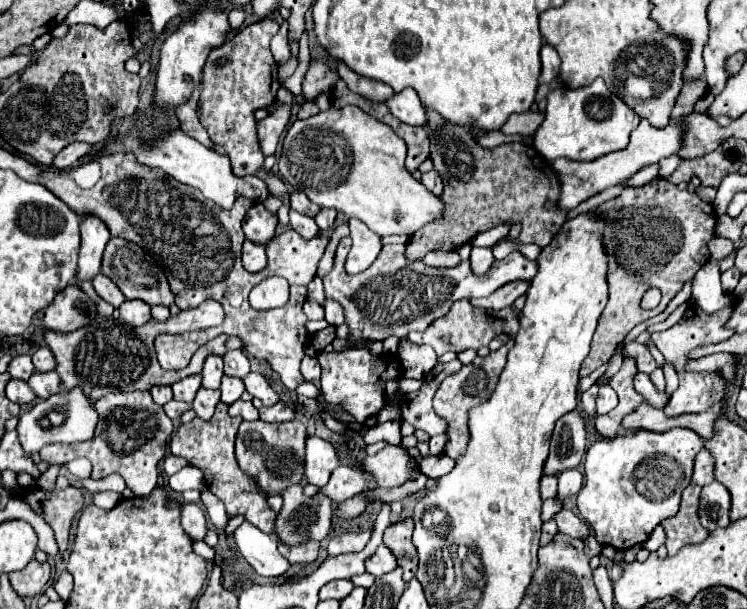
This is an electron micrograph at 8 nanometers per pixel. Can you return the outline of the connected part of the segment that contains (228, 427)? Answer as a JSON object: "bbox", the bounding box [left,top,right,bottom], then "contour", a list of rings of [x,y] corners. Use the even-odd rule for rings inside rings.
{"bbox":[170,402,276,534],"contour":[[[220,402],[216,406],[216,412],[214,412],[212,420],[194,418],[192,422],[182,424],[170,440],[170,450],[172,450],[174,456],[186,458],[190,466],[196,466],[204,472],[210,492],[214,492],[214,496],[218,496],[224,502],[228,516],[242,514],[242,516],[246,516],[246,520],[250,524],[254,524],[262,532],[272,534],[276,512],[266,504],[266,494],[260,492],[260,488],[256,488],[256,482],[250,480],[238,468],[236,456],[234,456],[234,438],[236,438],[240,422],[242,422],[240,416],[236,416],[236,418],[228,416],[228,406],[224,402]]]}

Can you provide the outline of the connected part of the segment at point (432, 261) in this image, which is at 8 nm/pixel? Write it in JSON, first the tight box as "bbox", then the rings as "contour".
{"bbox":[424,252,460,268],"contour":[[[434,252],[434,254],[426,254],[424,264],[432,268],[454,268],[456,264],[460,264],[460,256],[458,252]]]}

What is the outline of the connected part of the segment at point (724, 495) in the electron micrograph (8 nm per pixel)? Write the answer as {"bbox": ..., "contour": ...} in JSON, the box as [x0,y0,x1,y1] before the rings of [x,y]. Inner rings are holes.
{"bbox":[700,482,730,530],"contour":[[[712,482],[702,488],[700,496],[700,522],[708,530],[716,528],[728,528],[730,524],[730,492],[720,482]],[[712,512],[716,512],[716,518],[712,518]]]}

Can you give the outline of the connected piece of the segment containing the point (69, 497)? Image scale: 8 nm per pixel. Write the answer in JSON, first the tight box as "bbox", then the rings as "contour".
{"bbox":[20,486,86,552],"contour":[[[68,486],[64,490],[50,490],[50,492],[34,488],[34,494],[30,494],[30,490],[24,490],[20,492],[20,496],[26,498],[38,510],[38,514],[52,526],[58,548],[60,552],[64,552],[68,548],[72,520],[86,506],[80,488]]]}

